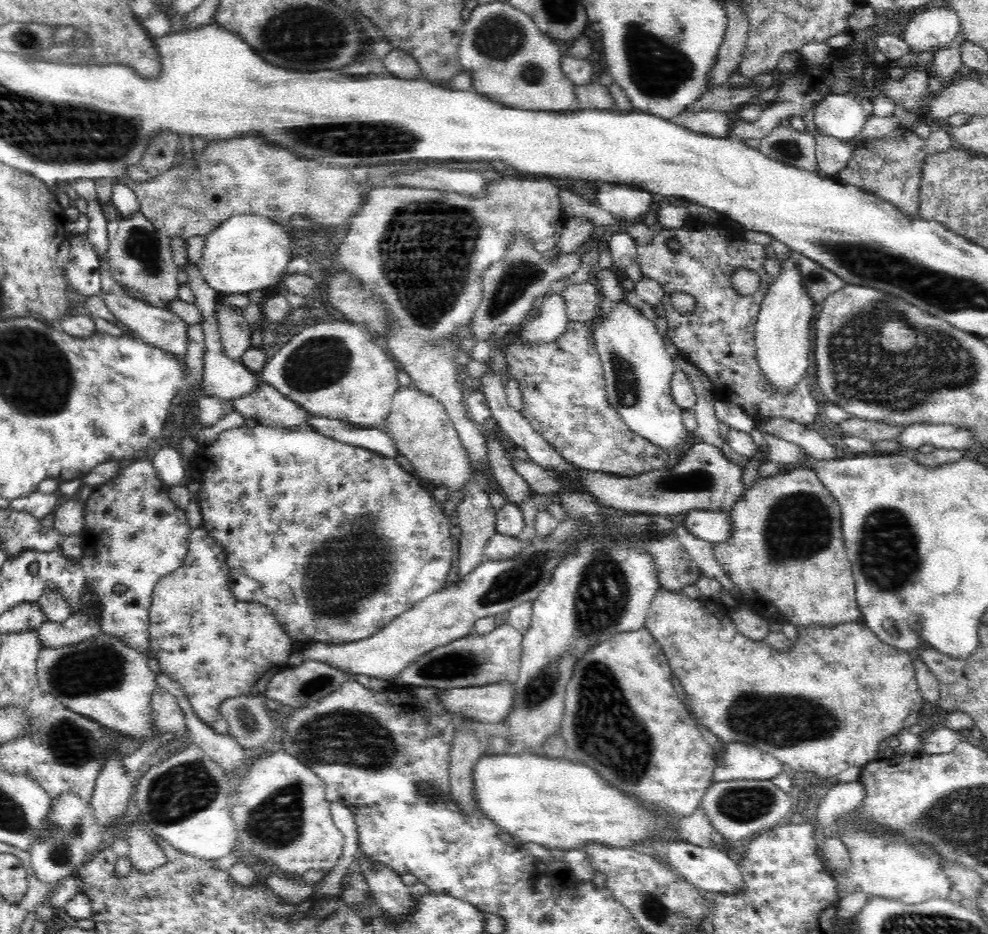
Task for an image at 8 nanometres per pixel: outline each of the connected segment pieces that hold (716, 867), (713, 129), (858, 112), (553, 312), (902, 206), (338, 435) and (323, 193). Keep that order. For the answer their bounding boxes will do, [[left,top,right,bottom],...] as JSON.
[[666,840,744,894],[673,109,732,138],[814,95,868,140],[516,295,570,345],[833,128,952,218],[308,415,400,459],[134,136,364,240]]

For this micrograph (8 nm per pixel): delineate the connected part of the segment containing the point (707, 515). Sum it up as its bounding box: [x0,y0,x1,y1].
[680,510,732,544]

